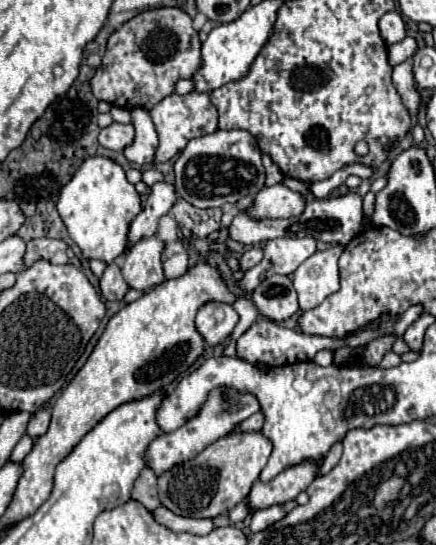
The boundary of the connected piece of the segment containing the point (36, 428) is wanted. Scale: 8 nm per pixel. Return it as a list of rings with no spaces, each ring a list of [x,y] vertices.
[[[42,407],[42,409],[38,409],[38,411],[32,415],[32,419],[30,419],[30,423],[28,423],[28,435],[30,435],[32,439],[34,439],[34,437],[40,437],[42,433],[46,433],[48,425],[50,425],[50,409],[48,409],[48,407]]]

